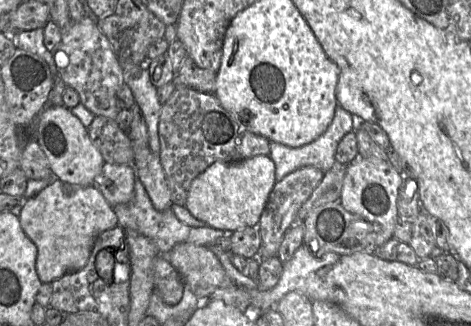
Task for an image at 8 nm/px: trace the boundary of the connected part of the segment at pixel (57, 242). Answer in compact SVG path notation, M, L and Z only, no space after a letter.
M58 178L27 199L18 217L23 231L37 247L36 271L42 283L52 283L85 267L98 235L118 225L113 207L99 190Z

